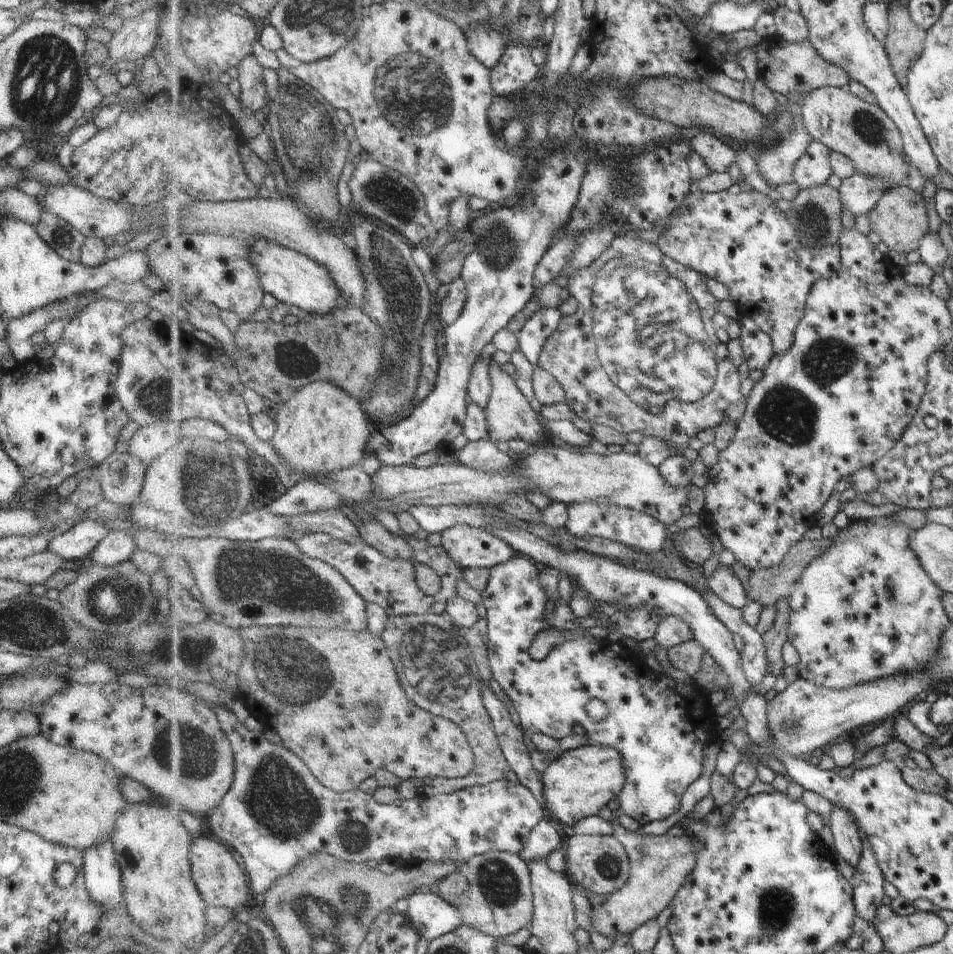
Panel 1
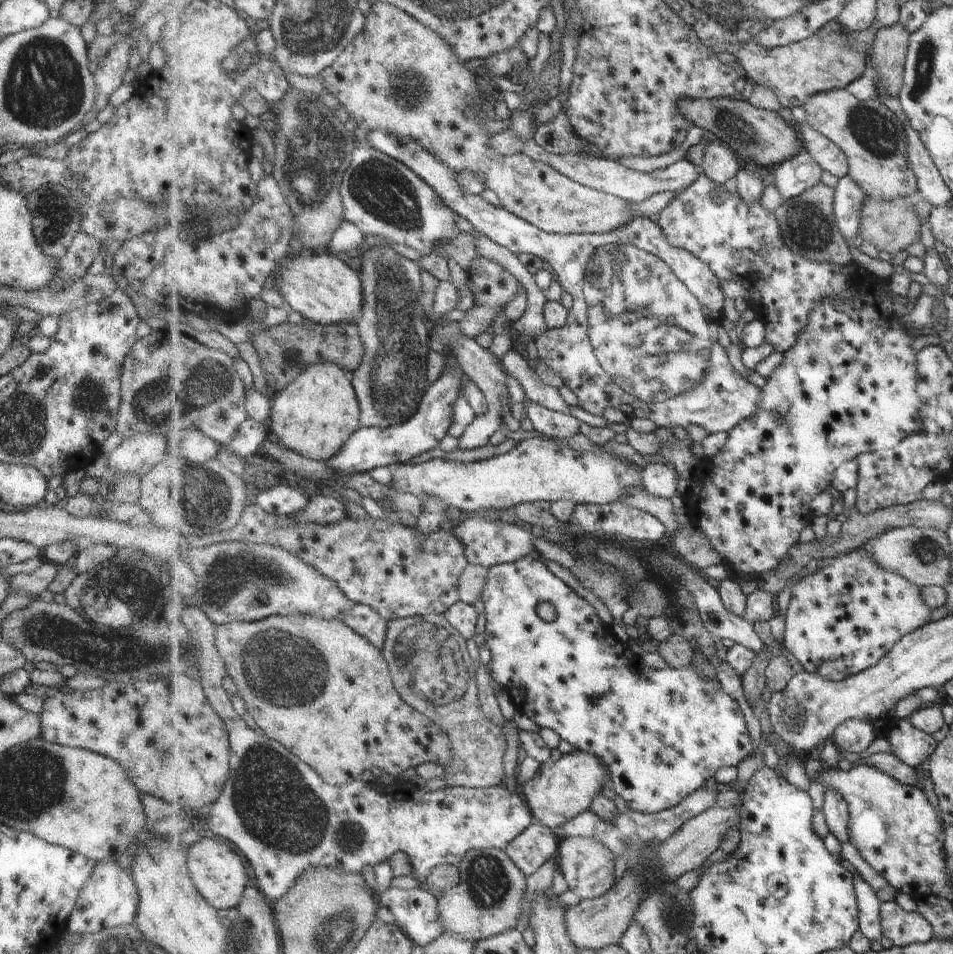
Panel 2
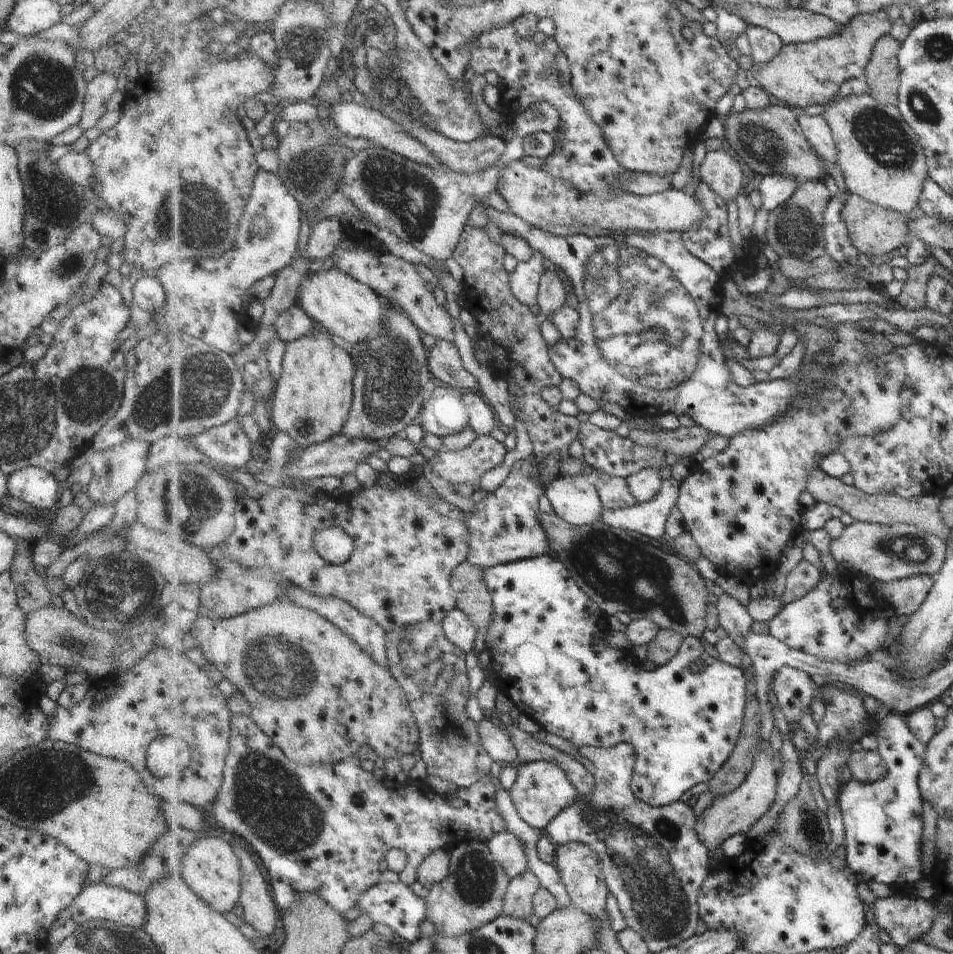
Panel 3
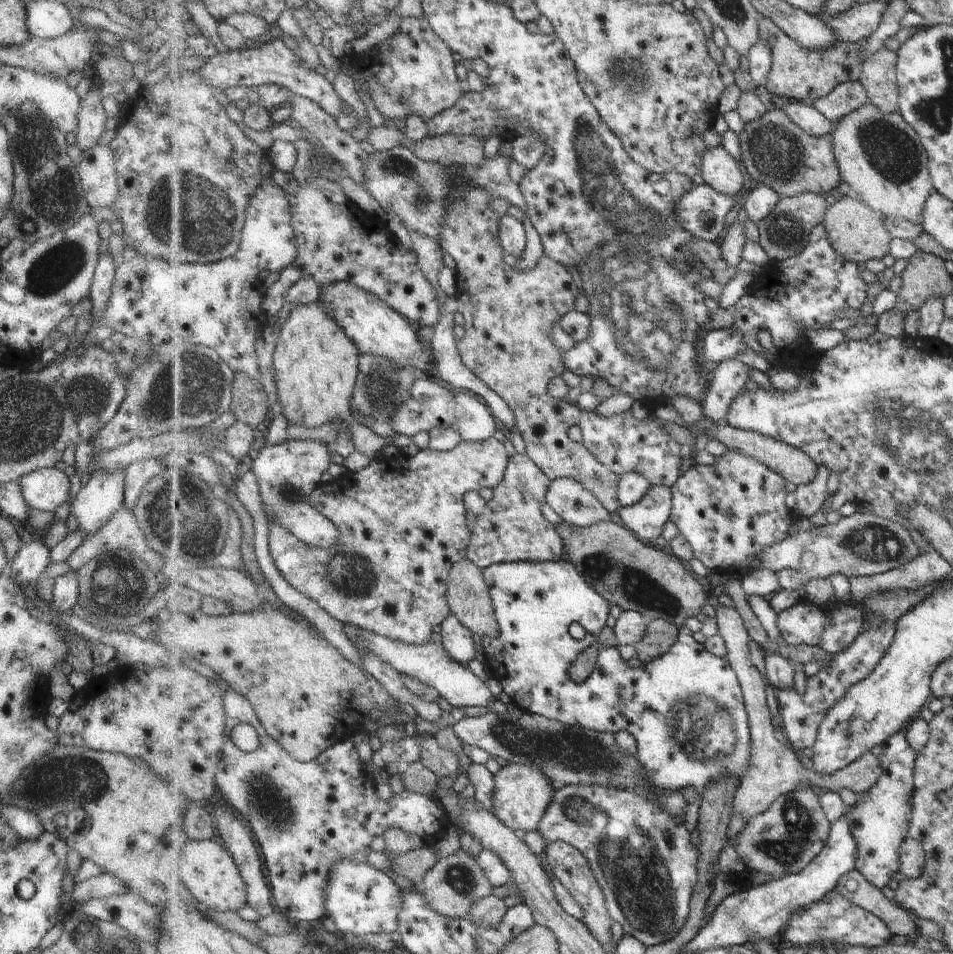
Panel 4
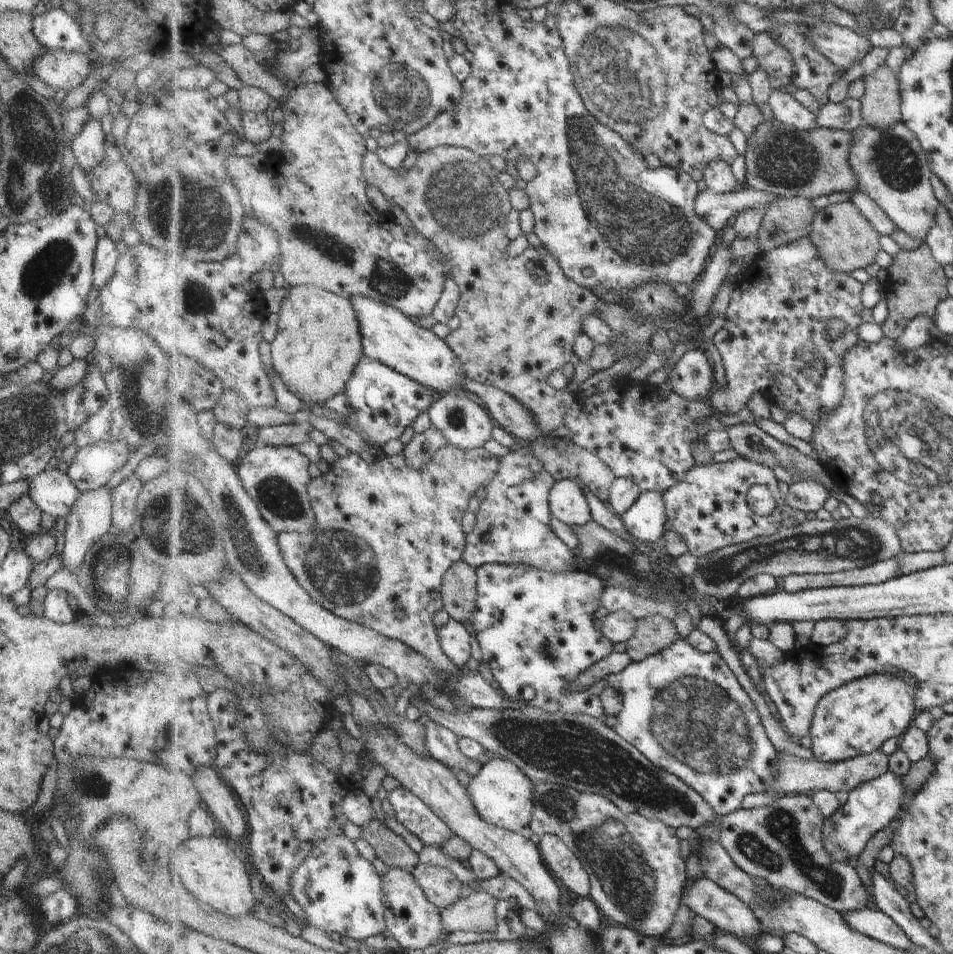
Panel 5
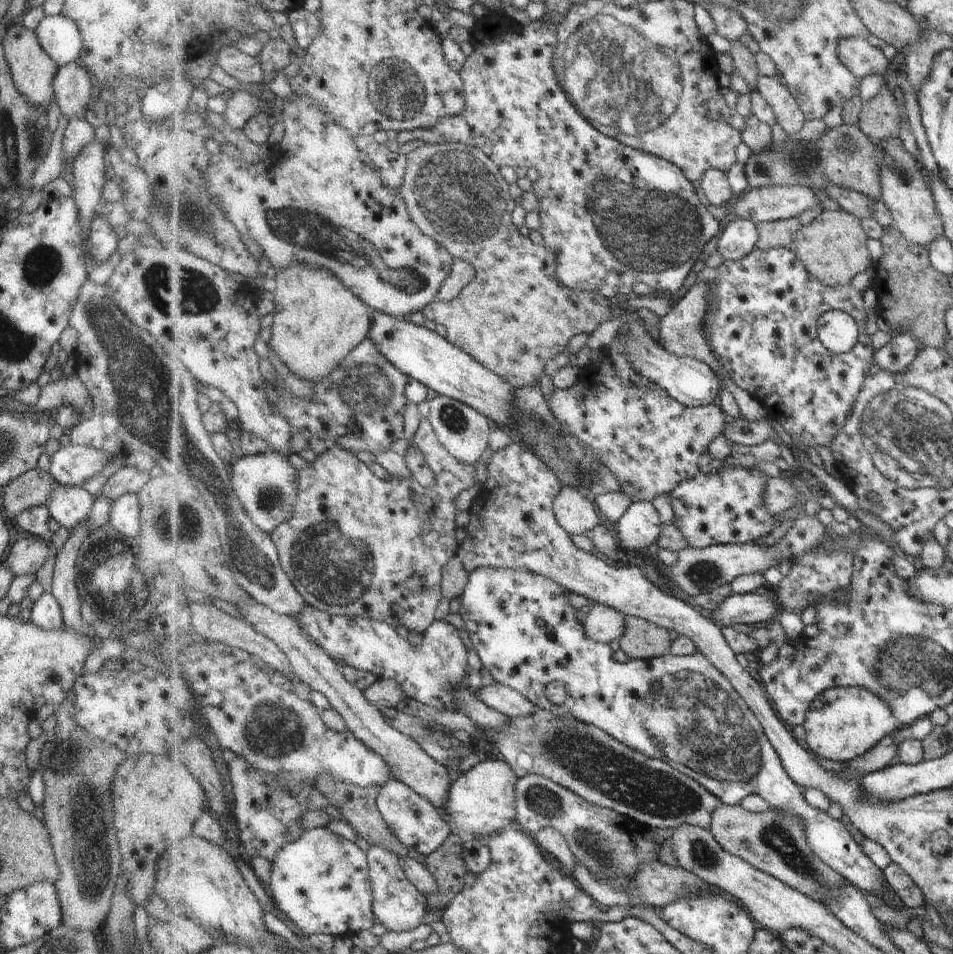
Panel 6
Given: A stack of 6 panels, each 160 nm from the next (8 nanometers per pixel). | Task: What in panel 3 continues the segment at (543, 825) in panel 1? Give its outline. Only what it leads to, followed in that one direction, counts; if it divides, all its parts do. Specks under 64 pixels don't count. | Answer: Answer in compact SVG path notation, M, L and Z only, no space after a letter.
M508 830L499 833L487 842L493 856L504 866L511 878L522 875L528 870L526 844Z

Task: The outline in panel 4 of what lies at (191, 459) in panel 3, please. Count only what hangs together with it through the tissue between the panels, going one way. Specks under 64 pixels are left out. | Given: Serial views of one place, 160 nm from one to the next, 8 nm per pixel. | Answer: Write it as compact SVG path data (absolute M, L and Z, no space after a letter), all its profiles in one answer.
M158 457L141 459L128 464L123 481L124 497L122 505L131 509L145 482L163 469L164 466Z

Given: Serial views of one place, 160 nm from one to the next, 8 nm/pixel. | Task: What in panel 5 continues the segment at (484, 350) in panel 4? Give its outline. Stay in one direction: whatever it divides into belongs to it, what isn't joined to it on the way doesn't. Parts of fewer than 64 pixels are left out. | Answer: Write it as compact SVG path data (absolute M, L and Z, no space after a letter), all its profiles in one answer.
M442 146L432 151L421 152L415 166L407 172L397 172L389 168L375 154L367 151L362 164L363 176L369 186L375 186L387 202L400 206L407 216L411 216L416 230L429 239L443 253L448 261L450 276L459 285L461 296L456 310L461 325L451 331L445 342L461 359L462 369L469 379L484 385L491 385L514 396L525 405L535 417L540 434L545 438L527 442L530 452L544 465L556 481L580 479L593 494L609 504L610 492L616 482L616 473L595 453L589 452L571 440L562 441L557 436L557 428L565 426L564 418L572 410L577 394L558 391L548 383L552 372L560 371L573 358L573 344L582 333L582 320L594 315L601 302L591 289L582 287L571 280L560 265L560 261L545 247L528 246L522 254L505 258L505 250L510 248L507 236L507 215L513 210L509 202L509 192L497 180L497 170L488 157L481 156L468 148Z

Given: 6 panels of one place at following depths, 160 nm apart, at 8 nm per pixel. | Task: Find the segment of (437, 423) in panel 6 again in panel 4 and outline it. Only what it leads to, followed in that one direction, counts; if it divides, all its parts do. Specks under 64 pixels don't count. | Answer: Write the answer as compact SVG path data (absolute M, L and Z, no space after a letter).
M463 390L455 391L458 402L458 415L460 424L457 426L463 441L485 442L493 438L497 424L491 416L491 408L483 402L475 400L473 396L465 394Z

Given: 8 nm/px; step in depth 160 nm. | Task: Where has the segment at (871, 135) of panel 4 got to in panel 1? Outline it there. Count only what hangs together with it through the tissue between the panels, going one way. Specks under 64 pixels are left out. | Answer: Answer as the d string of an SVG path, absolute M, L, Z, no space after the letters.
M823 87L806 96L803 114L808 133L833 151L854 160L859 172L883 177L890 188L905 186L912 160L905 152L900 128L879 104L872 105L847 88Z

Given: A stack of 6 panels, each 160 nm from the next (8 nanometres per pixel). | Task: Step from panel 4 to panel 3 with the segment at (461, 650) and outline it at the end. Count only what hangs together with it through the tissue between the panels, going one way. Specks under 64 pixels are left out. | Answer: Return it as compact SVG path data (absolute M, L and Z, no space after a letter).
M456 606L452 611L449 611L447 618L441 625L449 641L463 649L465 653L472 652L475 648L478 628L465 612Z

